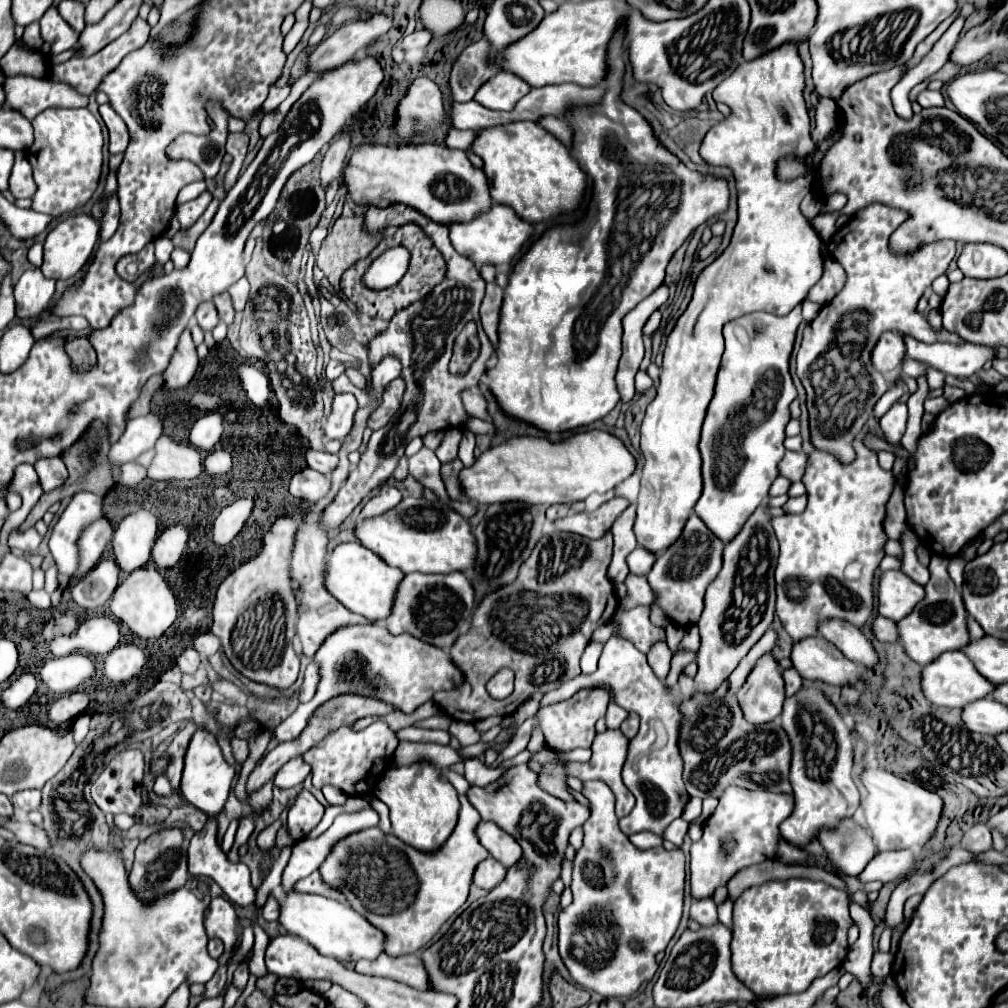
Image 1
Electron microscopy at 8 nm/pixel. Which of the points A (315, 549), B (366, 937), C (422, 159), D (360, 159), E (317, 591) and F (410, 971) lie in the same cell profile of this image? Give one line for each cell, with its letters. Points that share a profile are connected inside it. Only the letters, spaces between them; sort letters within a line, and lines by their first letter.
A E
B
C D
F

